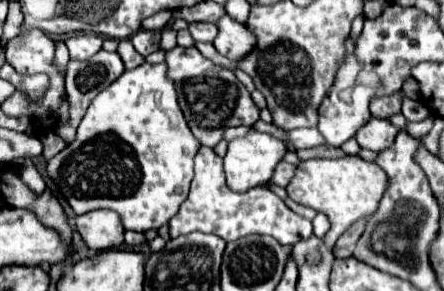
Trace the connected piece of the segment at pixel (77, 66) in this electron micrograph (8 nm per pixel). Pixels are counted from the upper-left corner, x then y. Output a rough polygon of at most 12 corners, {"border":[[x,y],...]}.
{"border":[[116,52],[70,60],[66,94],[70,124],[56,132],[68,142],[90,102],[124,72]]}

